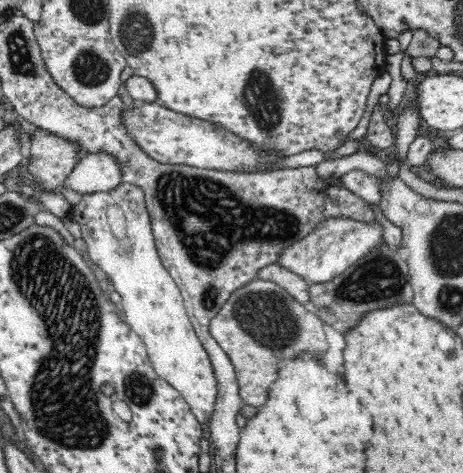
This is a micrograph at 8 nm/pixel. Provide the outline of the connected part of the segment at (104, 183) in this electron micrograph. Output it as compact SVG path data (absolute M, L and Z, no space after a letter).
M104 151L84 154L68 175L65 186L78 193L94 193L110 191L122 179L123 165L113 156Z

